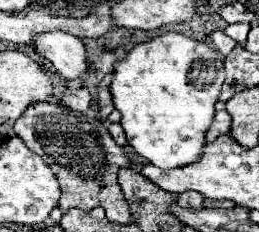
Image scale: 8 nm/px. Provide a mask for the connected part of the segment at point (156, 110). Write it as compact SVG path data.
M163 33L151 41L135 45L123 61L115 63L111 97L115 109L121 113L121 125L127 137L127 143L149 163L159 169L175 169L179 165L189 165L201 159L205 145L205 129L211 125L215 115L217 95L225 81L223 69L225 57L217 53L207 41L189 39L181 33Z

